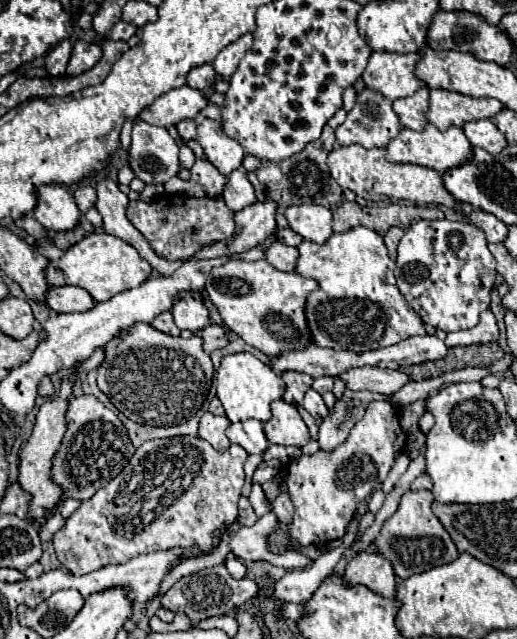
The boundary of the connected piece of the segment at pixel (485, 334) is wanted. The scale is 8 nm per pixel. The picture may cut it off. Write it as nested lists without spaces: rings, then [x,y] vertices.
[[[490,309],[480,313],[480,323],[472,329],[464,329],[464,331],[456,331],[456,333],[448,333],[446,337],[446,345],[448,347],[456,347],[456,345],[474,345],[474,343],[497,342],[500,337],[498,325],[494,313]]]

